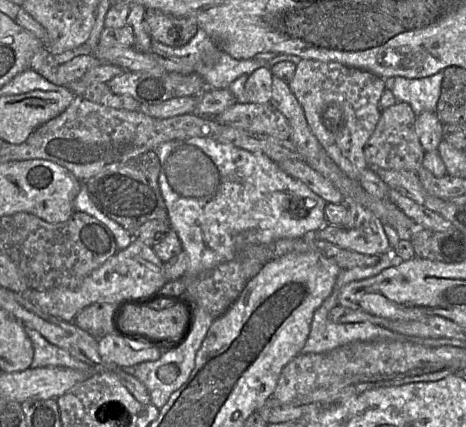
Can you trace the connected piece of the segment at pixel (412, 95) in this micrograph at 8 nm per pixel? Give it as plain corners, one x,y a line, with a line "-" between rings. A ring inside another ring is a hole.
443,72
417,79
408,79
405,77
396,76
385,79
385,89
387,88
391,90
397,101
408,103
417,116
425,111
436,111
437,102
441,92
442,80

